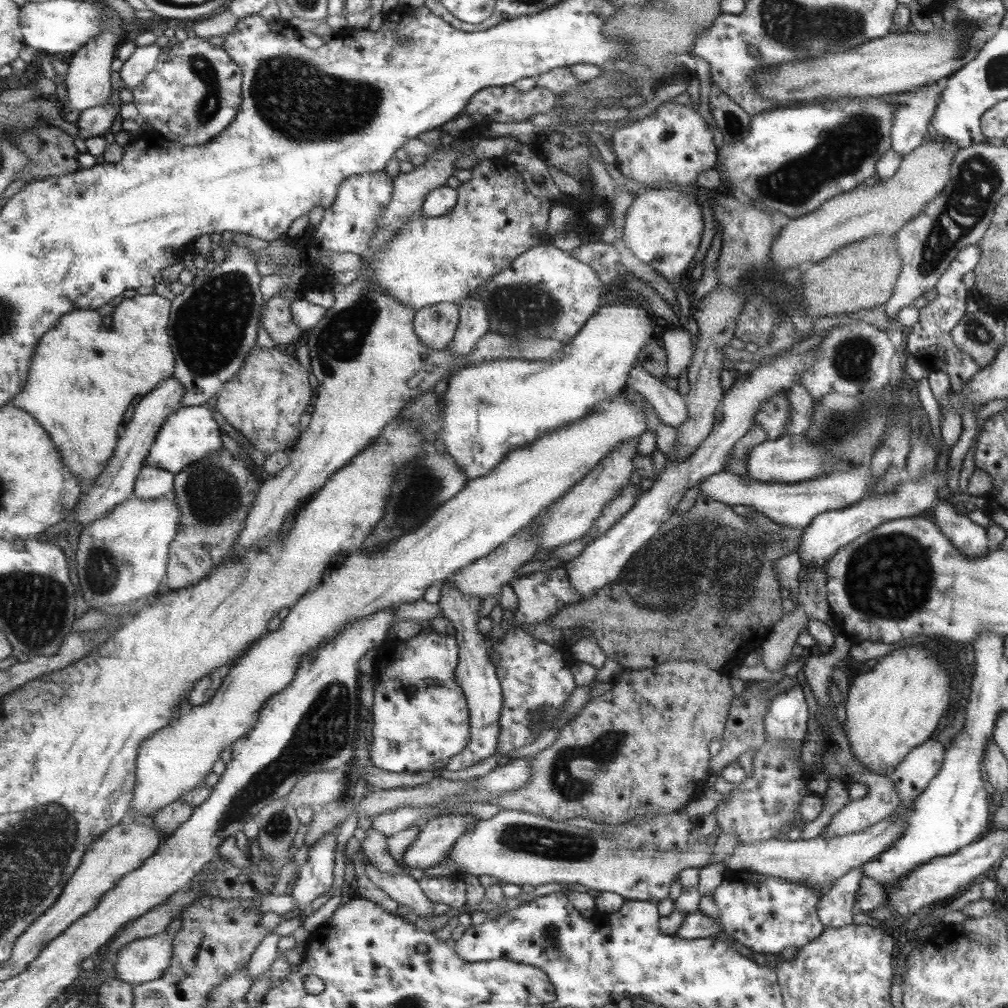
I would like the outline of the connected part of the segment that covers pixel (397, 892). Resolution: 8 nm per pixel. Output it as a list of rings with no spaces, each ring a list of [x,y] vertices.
[[[367,854],[363,855],[366,874],[377,887],[386,892],[399,905],[407,905],[409,910],[413,910],[419,917],[429,918],[429,916],[434,916],[434,902],[425,894],[416,878],[407,874],[397,876],[385,874],[371,863]]]

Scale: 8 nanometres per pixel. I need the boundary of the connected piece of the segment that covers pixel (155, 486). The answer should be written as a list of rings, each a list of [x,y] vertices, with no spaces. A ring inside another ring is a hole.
[[[145,466],[137,479],[135,495],[157,500],[174,492],[175,474],[157,466]]]

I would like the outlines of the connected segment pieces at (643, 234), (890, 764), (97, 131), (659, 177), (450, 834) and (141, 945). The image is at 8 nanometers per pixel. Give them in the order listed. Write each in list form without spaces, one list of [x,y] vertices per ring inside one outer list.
[[[645,189],[634,196],[626,210],[622,239],[625,247],[633,252],[641,263],[649,265],[661,277],[673,283],[681,280],[683,270],[686,270],[685,266],[693,260],[693,254],[699,248],[701,230],[703,230],[703,218],[701,218],[701,210],[697,208],[697,200],[693,195],[675,189]]]
[[[920,645],[893,650],[875,668],[857,675],[849,684],[842,730],[853,758],[864,772],[887,776],[937,728],[949,704],[949,676],[935,655]]]
[[[111,102],[88,108],[81,113],[81,118],[77,124],[78,137],[83,140],[103,137],[110,132],[118,117],[119,108],[115,108],[115,104]]]
[[[666,101],[651,113],[637,119],[636,121],[626,122],[622,128],[617,128],[607,135],[612,142],[613,152],[616,156],[616,169],[624,176],[635,180],[636,184],[652,183],[675,183],[681,185],[695,185],[697,175],[713,169],[715,164],[715,146],[713,138],[707,132],[703,120],[687,106],[675,106],[674,103]]]
[[[449,813],[431,819],[422,825],[421,834],[405,853],[404,866],[423,870],[440,865],[457,842],[457,837],[464,834],[466,826],[476,824],[478,820],[479,817],[471,813]]]
[[[161,933],[124,946],[118,954],[118,978],[135,986],[161,979],[171,966],[175,937]]]

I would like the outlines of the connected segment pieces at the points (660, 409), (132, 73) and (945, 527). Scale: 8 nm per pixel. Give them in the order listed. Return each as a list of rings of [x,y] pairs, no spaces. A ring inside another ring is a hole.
[[[637,364],[633,365],[632,371],[628,373],[627,382],[633,391],[639,393],[644,397],[644,400],[652,406],[652,409],[657,413],[657,416],[660,417],[660,421],[663,424],[676,428],[680,424],[683,424],[685,419],[688,418],[687,401],[684,397],[676,390],[669,389],[661,380],[653,377],[652,374],[645,372],[641,366]]]
[[[155,43],[137,47],[120,70],[121,78],[128,90],[133,90],[150,72],[155,70],[162,52],[161,47]]]
[[[938,503],[933,512],[937,526],[964,556],[972,558],[983,556],[991,547],[985,533],[986,527],[971,522],[957,509],[956,505]]]

